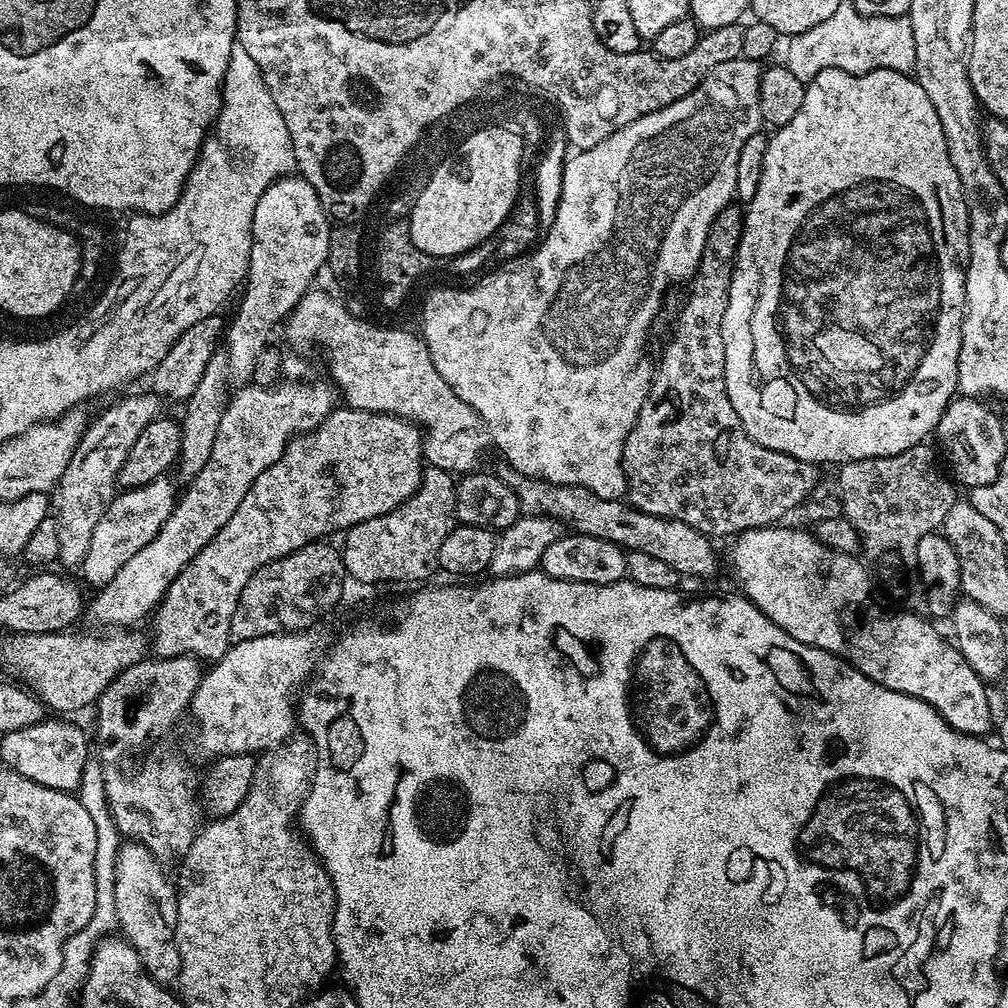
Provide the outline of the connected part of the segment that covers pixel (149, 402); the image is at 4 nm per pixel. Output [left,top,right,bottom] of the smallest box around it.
[54,395,161,569]

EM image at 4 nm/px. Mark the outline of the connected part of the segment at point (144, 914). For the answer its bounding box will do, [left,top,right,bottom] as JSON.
[112,842,182,989]

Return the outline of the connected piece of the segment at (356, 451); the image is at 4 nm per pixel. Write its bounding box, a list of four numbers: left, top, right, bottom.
[150,406,426,662]

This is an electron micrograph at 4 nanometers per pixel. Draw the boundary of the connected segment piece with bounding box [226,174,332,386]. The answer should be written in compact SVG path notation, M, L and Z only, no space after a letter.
M299 174L280 177L258 198L244 297L226 328L229 381L237 380L240 386L251 381L248 379L255 374L276 323L287 321L297 302L313 287L312 279L325 267L332 233L327 215L314 186Z

